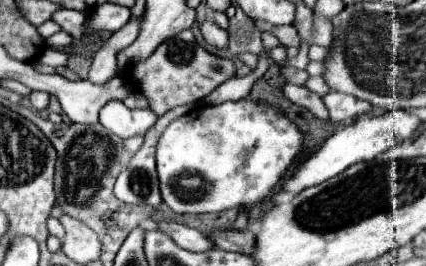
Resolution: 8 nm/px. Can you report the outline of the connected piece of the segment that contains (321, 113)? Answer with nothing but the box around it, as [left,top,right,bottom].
[283,83,327,119]

